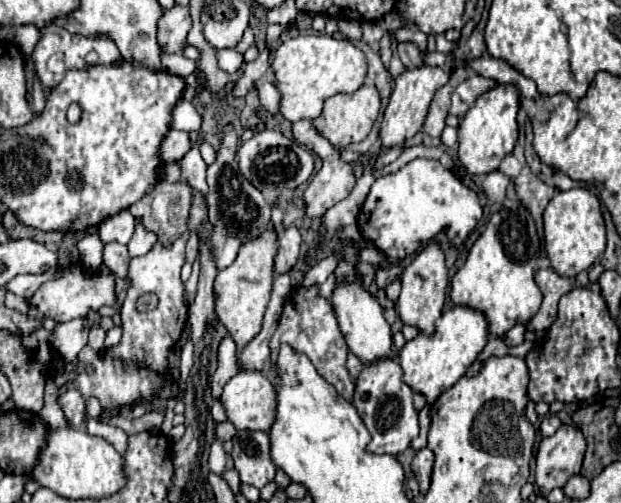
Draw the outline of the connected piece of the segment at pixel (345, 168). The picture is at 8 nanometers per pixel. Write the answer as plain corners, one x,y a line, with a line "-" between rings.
302,119
302,121
292,123
292,133
294,133
294,139
296,139
300,145
308,147
310,151
314,151
314,153
322,159
320,171
310,179
310,183
308,183
308,187
306,187
306,191
304,191
306,217
316,219
316,217
322,217
332,205
340,203
342,199
346,199
346,197
350,195
350,191
352,191
354,185
356,185
356,175
354,175
352,165
340,159
340,149
332,147
332,145
312,127
310,121
304,121
304,119

